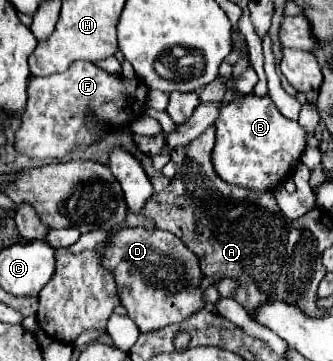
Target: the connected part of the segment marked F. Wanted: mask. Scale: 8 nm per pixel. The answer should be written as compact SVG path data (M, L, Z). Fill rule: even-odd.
M76 61L68 71L50 77L32 77L28 105L16 133L16 149L28 157L62 159L74 147L84 147L98 139L84 125L86 111L94 111L106 125L126 125L142 115L146 95L148 89L140 79L124 81L122 75L110 75L90 61Z

